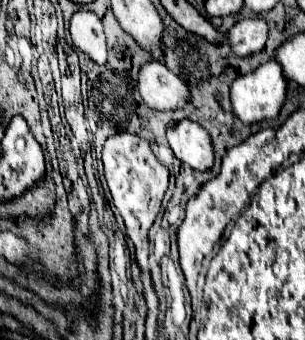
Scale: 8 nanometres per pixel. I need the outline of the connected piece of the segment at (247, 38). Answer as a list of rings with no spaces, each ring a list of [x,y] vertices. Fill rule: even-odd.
[[[241,19],[227,33],[227,43],[237,57],[261,51],[265,47],[265,41],[267,41],[267,23],[263,19]]]

